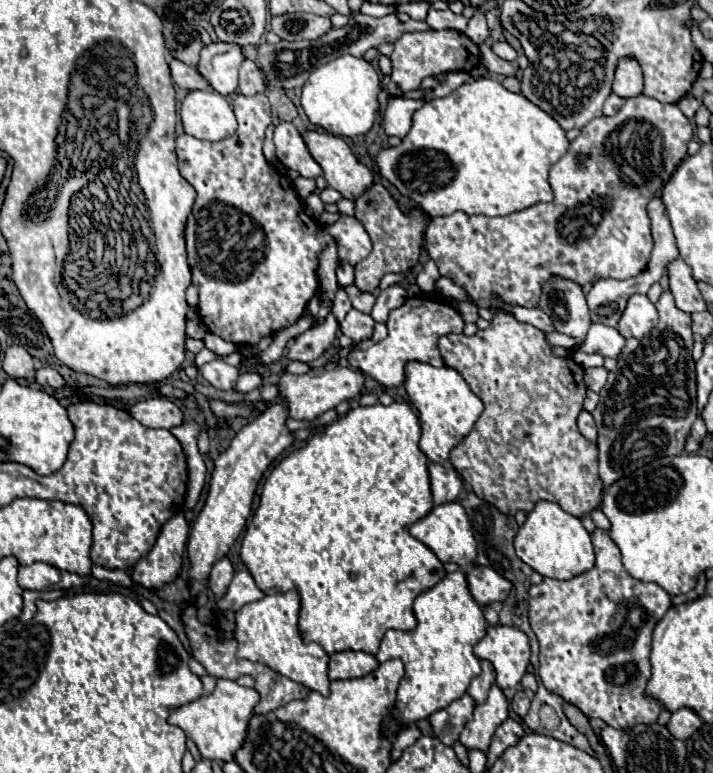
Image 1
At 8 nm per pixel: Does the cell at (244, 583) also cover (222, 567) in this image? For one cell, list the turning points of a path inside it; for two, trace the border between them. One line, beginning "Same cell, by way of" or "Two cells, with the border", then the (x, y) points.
Two cells, with the border (215, 597), (220, 597), (222, 596), (222, 594), (224, 594), (226, 588), (228, 588), (230, 582), (232, 581), (232, 578), (234, 577), (236, 569)

